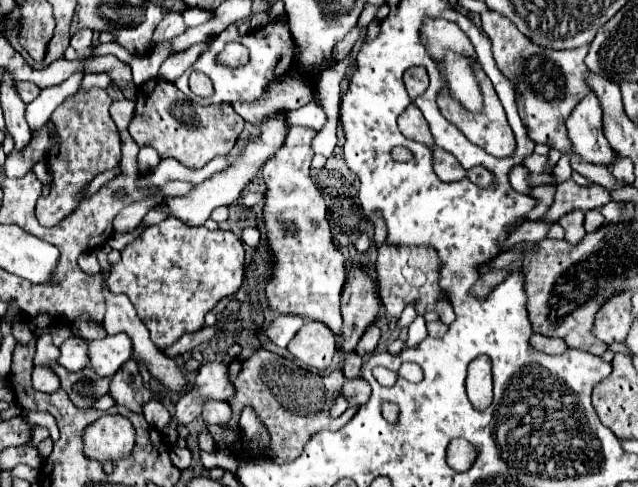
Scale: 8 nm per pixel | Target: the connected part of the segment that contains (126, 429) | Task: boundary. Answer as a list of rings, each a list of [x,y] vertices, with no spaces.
[[[102,415],[84,433],[86,455],[104,461],[106,469],[112,469],[112,461],[128,457],[134,447],[132,423],[122,415]]]

